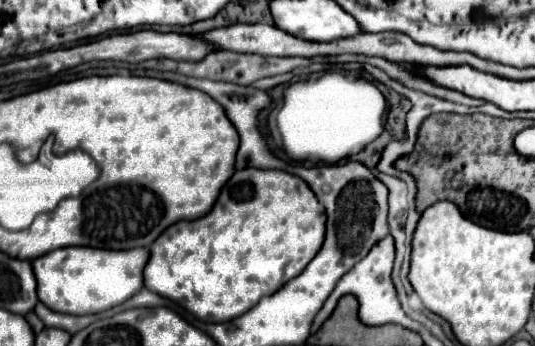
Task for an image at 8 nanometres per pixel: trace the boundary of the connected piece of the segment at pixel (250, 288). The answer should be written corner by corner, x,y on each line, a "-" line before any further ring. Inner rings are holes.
243,168
237,170
231,180
223,186
221,196
217,200
217,204
213,206
213,210
197,220
181,220
173,226
169,226
153,244
151,244
151,258
145,266
145,288
149,288
151,292
157,292
159,296
165,296
173,302
177,302
179,306
183,306
185,310
189,310
193,316
197,316
199,320
205,322
225,322
225,320
233,320
241,314
245,314
249,308
253,308
257,304
257,300
261,300
263,296
269,296
273,292
277,292
277,288
281,288
285,282
289,282
291,278
299,276
305,266
317,256
317,252
321,250
321,244
325,242
325,230
327,230
327,212
323,208
323,204
319,202
319,198
315,196
315,192
309,188
309,184
305,180
301,180
295,174
289,174
285,170
261,170
261,168

